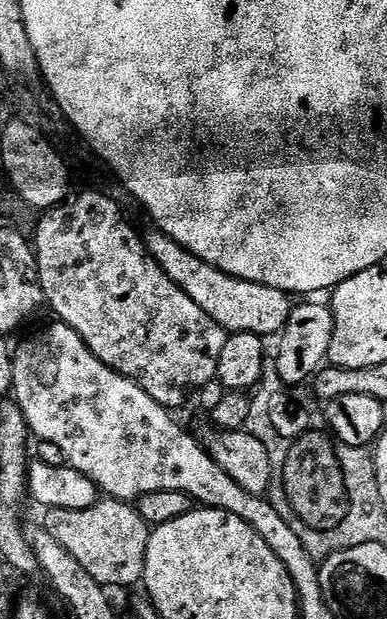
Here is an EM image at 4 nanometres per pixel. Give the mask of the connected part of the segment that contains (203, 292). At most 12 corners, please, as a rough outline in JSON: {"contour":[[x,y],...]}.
{"contour":[[164,233],[149,255],[225,334],[284,332],[289,294],[223,273]]}

